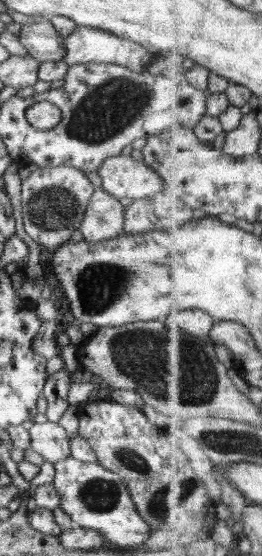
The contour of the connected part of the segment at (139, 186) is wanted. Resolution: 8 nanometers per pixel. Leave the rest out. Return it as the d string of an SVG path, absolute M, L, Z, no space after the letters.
M117 155L109 159L99 166L97 171L101 177L101 187L107 193L116 197L118 200L123 197L130 197L131 199L147 198L150 195L162 193L163 179L157 171L153 171L151 167L141 161L135 161L132 157L127 155Z

